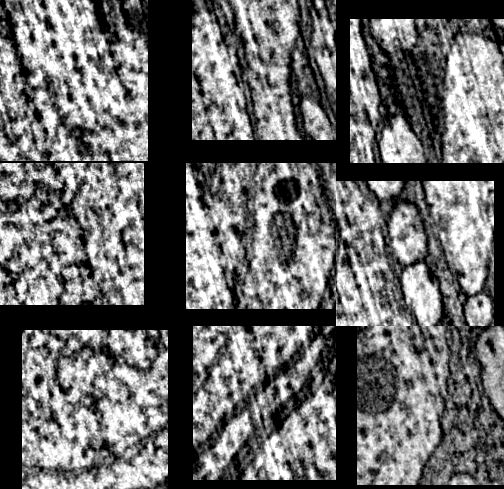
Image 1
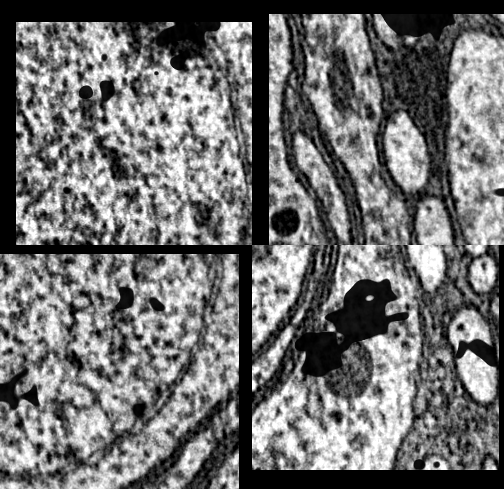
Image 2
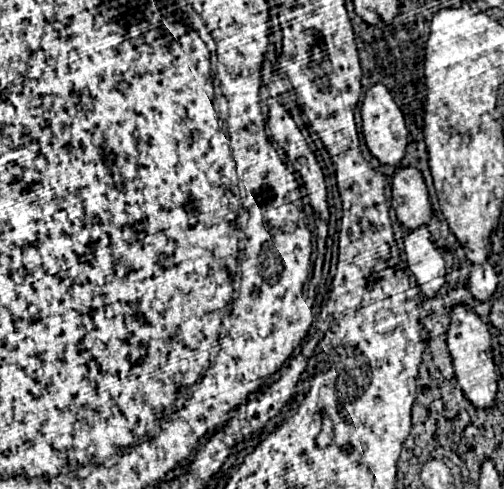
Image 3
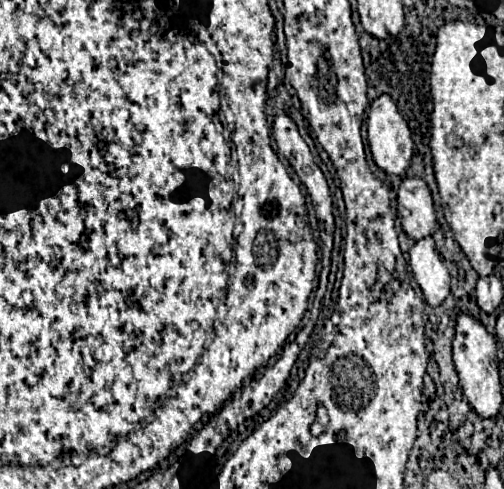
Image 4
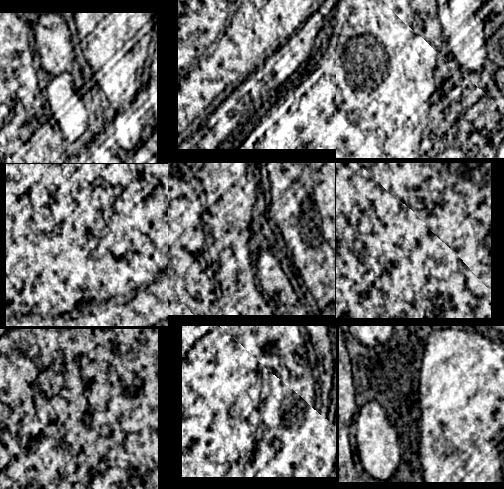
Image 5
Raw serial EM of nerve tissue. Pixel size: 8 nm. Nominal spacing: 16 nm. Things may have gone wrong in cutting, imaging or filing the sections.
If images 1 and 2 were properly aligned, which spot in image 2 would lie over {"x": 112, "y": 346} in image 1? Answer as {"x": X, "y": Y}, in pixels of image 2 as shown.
{"x": 78, "y": 352}

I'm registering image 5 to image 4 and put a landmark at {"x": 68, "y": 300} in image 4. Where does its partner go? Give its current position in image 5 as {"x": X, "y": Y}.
{"x": 71, "y": 477}

